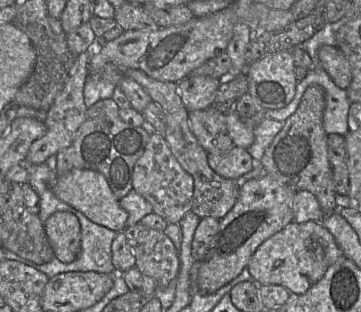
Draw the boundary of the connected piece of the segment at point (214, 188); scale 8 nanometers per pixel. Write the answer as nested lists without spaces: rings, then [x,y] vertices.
[[[125,69],[124,77],[130,78],[139,83],[150,95],[152,101],[157,103],[166,117],[166,130],[164,138],[170,150],[181,167],[194,179],[194,192],[191,211],[201,219],[213,217],[221,220],[235,205],[240,186],[237,180],[223,178],[213,171],[208,163],[208,153],[200,145],[197,138],[190,129],[188,113],[185,105],[178,94],[177,83],[159,81],[149,77],[138,69]]]

